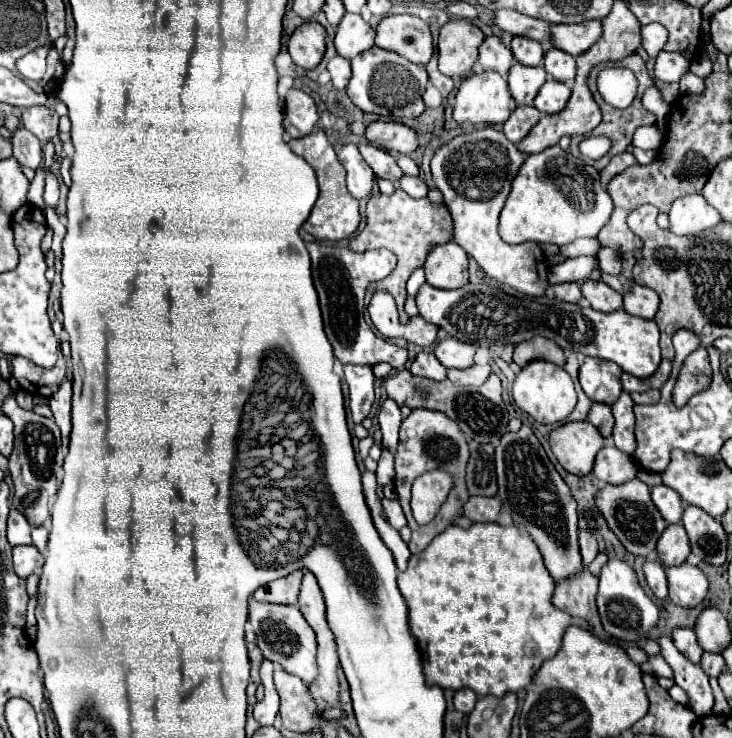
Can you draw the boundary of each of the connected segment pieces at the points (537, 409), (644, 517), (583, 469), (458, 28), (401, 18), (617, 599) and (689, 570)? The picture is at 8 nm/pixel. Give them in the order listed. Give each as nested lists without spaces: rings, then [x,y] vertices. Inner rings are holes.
[[[533,361],[517,373],[513,383],[513,399],[519,409],[529,413],[539,423],[561,423],[571,415],[577,405],[573,379],[563,367],[557,367],[549,361]]]
[[[631,479],[631,481],[623,483],[623,485],[605,485],[595,495],[595,503],[601,509],[601,513],[605,515],[611,531],[619,537],[619,541],[623,543],[623,547],[629,553],[647,557],[647,555],[651,555],[655,551],[657,539],[661,537],[661,531],[665,531],[667,523],[661,517],[655,503],[651,501],[651,491],[643,481]]]
[[[589,421],[565,423],[551,431],[551,451],[561,467],[573,475],[587,475],[593,469],[597,451],[603,447],[603,435]]]
[[[451,19],[439,31],[439,71],[449,77],[467,77],[477,61],[477,47],[483,43],[483,31],[465,21]]]
[[[389,15],[377,25],[375,45],[393,51],[417,65],[427,65],[433,55],[433,39],[425,21],[413,15]]]
[[[609,559],[607,565],[601,569],[597,607],[603,629],[611,637],[623,641],[641,641],[651,633],[651,629],[657,627],[659,621],[659,607],[645,595],[645,591],[637,581],[635,571],[621,559]]]
[[[683,563],[679,567],[667,567],[665,571],[669,581],[669,601],[687,609],[703,603],[709,583],[701,569]]]

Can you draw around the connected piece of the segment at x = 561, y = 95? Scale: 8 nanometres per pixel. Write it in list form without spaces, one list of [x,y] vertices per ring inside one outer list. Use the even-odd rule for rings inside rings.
[[[547,79],[541,91],[537,93],[535,107],[547,115],[559,113],[567,105],[569,97],[571,97],[571,87],[567,83],[557,83],[555,79]]]

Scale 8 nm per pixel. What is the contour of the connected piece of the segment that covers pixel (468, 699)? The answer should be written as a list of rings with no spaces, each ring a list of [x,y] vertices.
[[[459,689],[453,697],[453,703],[455,703],[455,709],[469,715],[475,707],[475,701],[477,701],[477,695],[471,691],[471,689]]]

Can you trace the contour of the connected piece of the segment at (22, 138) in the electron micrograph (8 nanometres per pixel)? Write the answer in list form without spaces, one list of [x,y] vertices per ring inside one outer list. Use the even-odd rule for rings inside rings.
[[[19,127],[15,133],[13,133],[13,157],[25,165],[25,167],[31,167],[31,169],[37,169],[39,163],[41,163],[41,143],[37,141],[37,137],[33,133],[29,133],[27,129]]]

